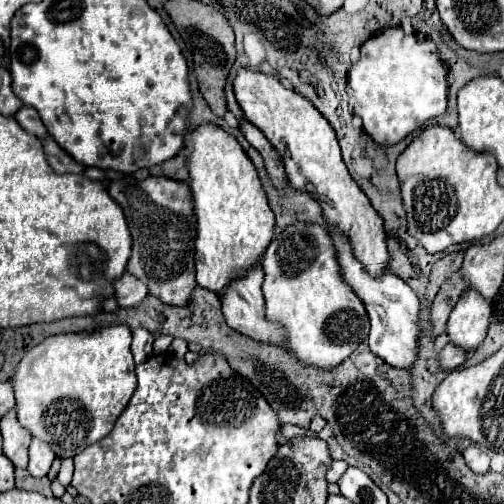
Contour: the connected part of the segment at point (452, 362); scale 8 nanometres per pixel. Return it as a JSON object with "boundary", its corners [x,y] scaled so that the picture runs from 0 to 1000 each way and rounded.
{"boundary":[[[887,683],[879,694],[875,694],[875,702],[871,702],[871,726],[879,726],[883,734],[903,734],[903,730],[911,730],[923,714],[927,714],[927,694],[919,694],[919,690],[907,690],[903,683]]]}

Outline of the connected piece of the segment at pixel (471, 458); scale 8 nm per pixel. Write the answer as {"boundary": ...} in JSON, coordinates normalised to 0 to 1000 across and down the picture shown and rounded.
{"boundary":[[[942,881],[923,893],[923,917],[946,940],[970,937],[970,905],[950,885],[942,885]]]}

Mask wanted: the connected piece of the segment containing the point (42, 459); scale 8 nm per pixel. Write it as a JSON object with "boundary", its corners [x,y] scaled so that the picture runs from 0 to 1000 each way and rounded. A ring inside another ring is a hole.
{"boundary":[[[65,869],[62,889],[58,889],[58,929],[54,933],[62,937],[62,944],[85,948],[85,944],[93,944],[101,921],[105,921],[105,909],[109,909],[109,901],[97,889],[97,881]]]}

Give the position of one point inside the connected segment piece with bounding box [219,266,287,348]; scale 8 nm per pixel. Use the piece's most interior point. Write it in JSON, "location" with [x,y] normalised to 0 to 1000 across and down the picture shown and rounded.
{"location":[482,603]}

